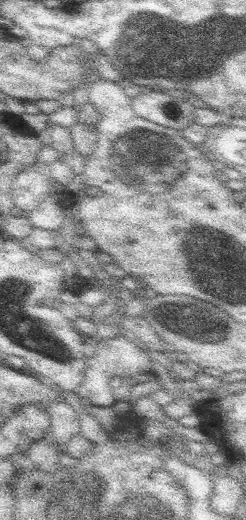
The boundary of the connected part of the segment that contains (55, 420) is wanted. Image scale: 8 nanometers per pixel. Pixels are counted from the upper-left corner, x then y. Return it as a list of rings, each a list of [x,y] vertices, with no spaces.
[[[59,402],[55,406],[47,406],[47,413],[51,417],[51,428],[49,435],[52,440],[55,440],[57,446],[63,444],[65,447],[67,441],[75,434],[79,434],[81,428],[80,418],[77,410],[69,403]]]

